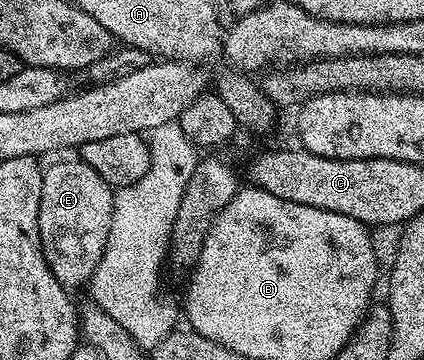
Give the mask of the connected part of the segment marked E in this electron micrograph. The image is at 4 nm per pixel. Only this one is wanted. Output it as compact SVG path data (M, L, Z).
M84 162L54 163L43 170L38 232L42 242L42 251L46 255L46 262L49 263L50 270L67 288L74 289L77 283L85 284L94 274L108 239L108 229L112 225L115 194L115 188L109 187L104 177L100 177L96 169L92 169Z

